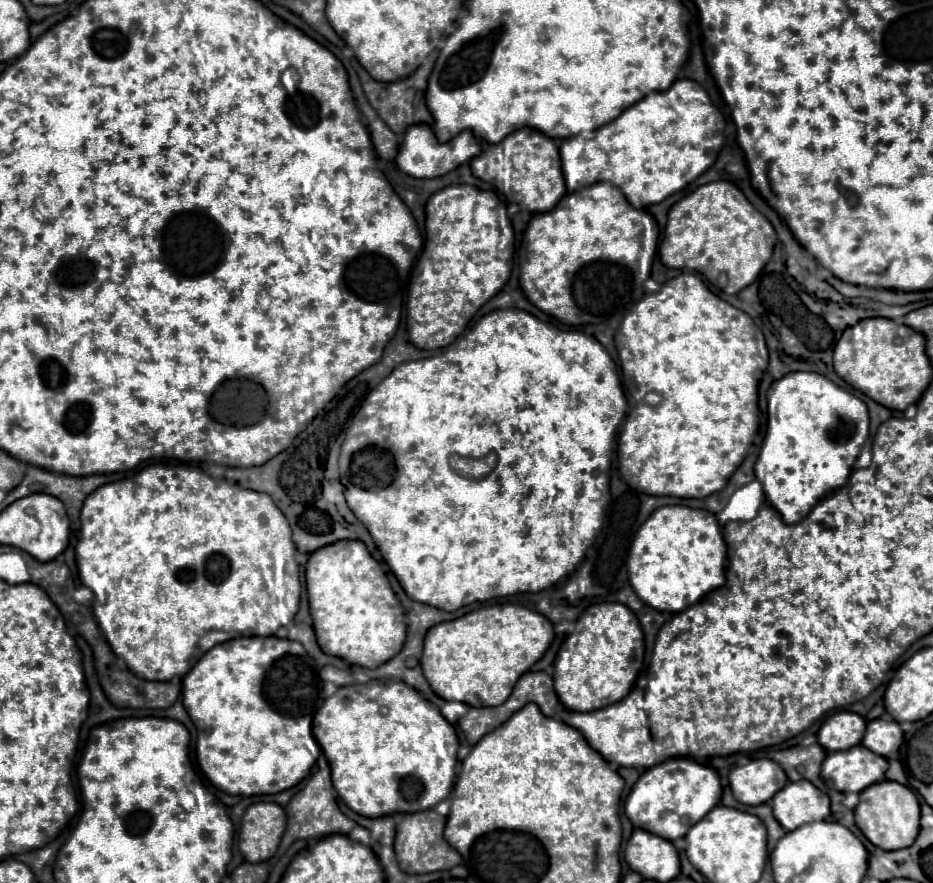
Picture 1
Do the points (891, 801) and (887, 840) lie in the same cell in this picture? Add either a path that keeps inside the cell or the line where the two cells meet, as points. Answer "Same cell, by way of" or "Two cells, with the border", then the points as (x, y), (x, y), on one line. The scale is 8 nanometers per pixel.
Same cell, by way of (895, 825)

